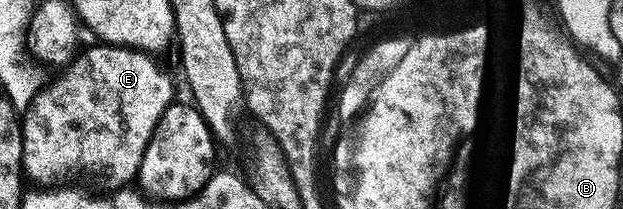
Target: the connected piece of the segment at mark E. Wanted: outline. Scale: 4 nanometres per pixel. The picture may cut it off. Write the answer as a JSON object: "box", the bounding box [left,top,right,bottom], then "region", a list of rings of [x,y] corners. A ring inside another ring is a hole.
{"box":[20,43,174,183],"region":[[[92,43],[88,50],[77,52],[71,62],[63,66],[60,77],[60,87],[56,83],[50,84],[35,94],[32,102],[23,110],[22,124],[20,125],[20,142],[22,143],[22,169],[25,174],[28,173],[33,177],[33,182],[50,183],[54,177],[64,177],[71,169],[76,169],[80,164],[93,165],[96,169],[105,169],[106,172],[112,173],[112,177],[116,183],[124,183],[127,177],[135,178],[140,171],[142,163],[142,155],[146,151],[146,147],[150,143],[150,135],[154,131],[154,127],[158,123],[158,119],[166,111],[168,105],[174,101],[174,81],[171,76],[168,77],[162,70],[156,66],[157,58],[147,53],[141,53],[138,49],[125,49],[123,45],[106,45],[103,43]]]}

